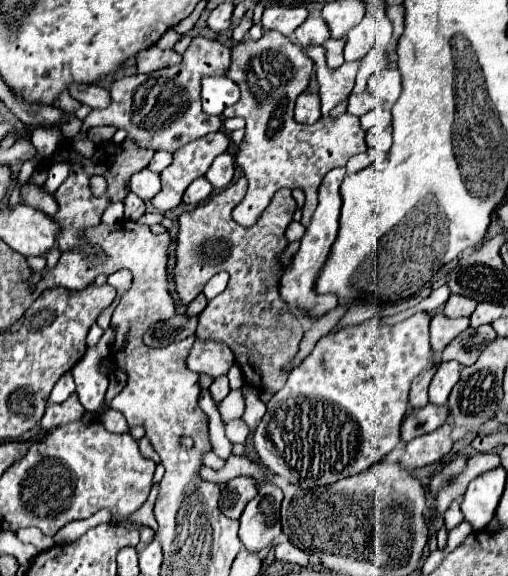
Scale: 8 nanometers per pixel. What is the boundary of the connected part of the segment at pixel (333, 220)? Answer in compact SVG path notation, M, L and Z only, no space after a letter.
M333 168L331 172L325 174L321 186L319 186L319 204L317 204L317 210L313 212L313 218L301 238L301 248L297 252L297 256L293 258L293 264L289 270L285 270L283 278L281 278L281 284L279 284L279 294L281 298L293 308L309 308L311 312L311 318L317 320L321 318L323 314L327 314L331 308L337 306L337 298L331 296L331 294L325 294L325 296L317 296L313 292L313 286L315 286L315 276L319 274L319 268L325 264L329 252L331 252L331 244L335 242L335 236L337 236L337 230L339 230L339 212L341 212L341 194L339 194L339 186L345 178L345 168Z

